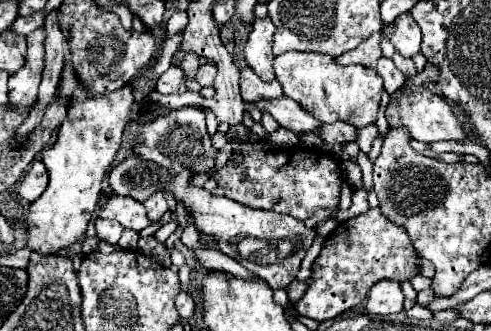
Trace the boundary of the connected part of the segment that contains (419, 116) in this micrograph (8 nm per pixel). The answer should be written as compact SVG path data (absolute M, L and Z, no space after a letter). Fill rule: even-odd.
M410 86L410 88L402 88L394 92L386 108L386 120L392 128L406 126L416 140L428 142L428 144L438 142L438 140L466 140L468 138L458 116L450 108L448 100L442 94L436 94L426 86Z

